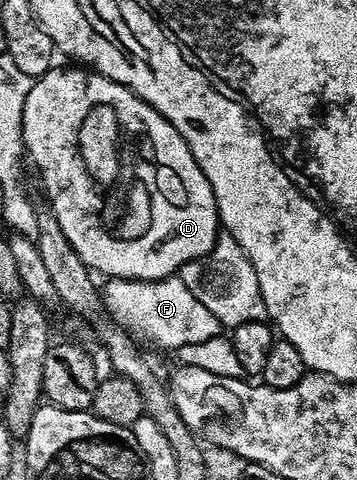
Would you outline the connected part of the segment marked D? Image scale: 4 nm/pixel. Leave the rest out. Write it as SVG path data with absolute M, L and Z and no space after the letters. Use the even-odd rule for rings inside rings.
M53 66L44 76L37 76L32 81L32 89L26 94L25 108L21 114L21 134L24 136L24 146L27 155L32 155L36 168L40 171L40 180L44 183L44 192L48 195L50 210L62 226L62 234L74 246L78 258L82 258L84 265L93 273L101 272L104 278L117 280L164 280L167 276L175 276L183 264L191 260L202 258L216 245L216 237L221 231L220 212L214 202L214 190L210 190L210 182L206 174L198 166L190 146L174 130L174 126L154 106L144 100L139 100L126 86L114 82L110 78L100 75L95 70L83 66L68 66L72 68L59 68Z

